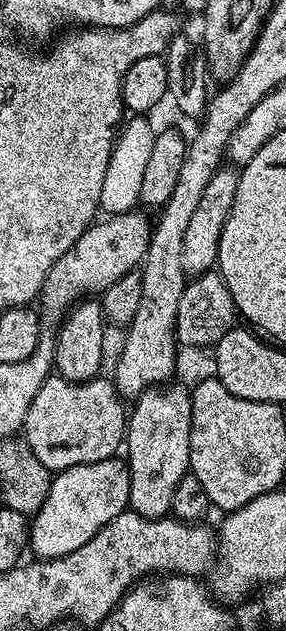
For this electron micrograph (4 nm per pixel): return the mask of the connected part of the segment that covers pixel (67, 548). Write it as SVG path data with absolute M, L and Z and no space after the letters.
M113 457L111 459L103 459L97 463L87 463L86 465L74 465L68 467L65 471L59 472L53 478L50 485L50 493L46 497L46 501L43 505L36 510L36 514L31 516L30 519L30 551L33 551L33 556L39 557L41 560L57 559L62 557L66 553L74 553L74 549L82 549L82 545L86 545L86 541L90 541L90 537L94 537L103 527L105 527L110 521L114 521L114 517L118 517L123 511L129 510L128 498L130 497L130 473L128 472L127 462L123 458Z

